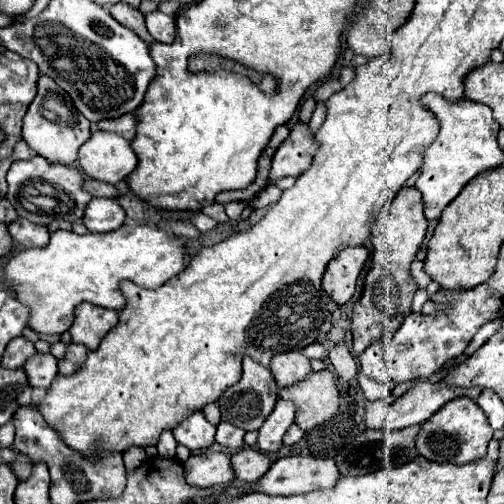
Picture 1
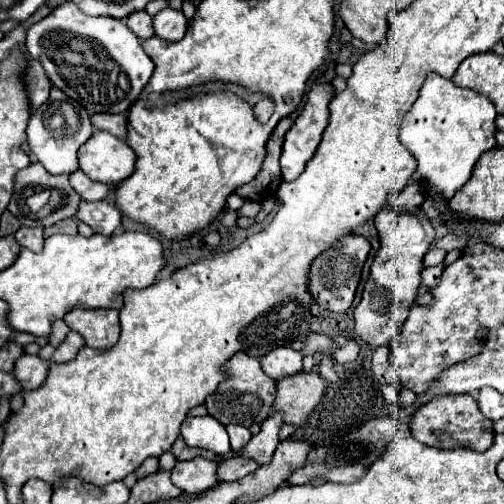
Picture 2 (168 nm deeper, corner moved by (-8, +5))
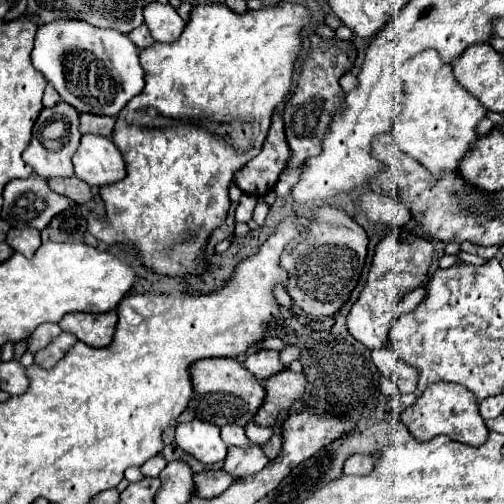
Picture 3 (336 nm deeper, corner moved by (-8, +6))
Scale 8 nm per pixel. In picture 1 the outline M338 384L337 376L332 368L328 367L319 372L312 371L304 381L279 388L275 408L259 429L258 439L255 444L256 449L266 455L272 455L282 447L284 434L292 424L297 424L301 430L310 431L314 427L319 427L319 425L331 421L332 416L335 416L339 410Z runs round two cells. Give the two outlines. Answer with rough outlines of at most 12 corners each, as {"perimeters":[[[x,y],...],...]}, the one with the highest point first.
{"perimeters":[[[332,368],[279,388],[296,406],[301,430],[331,421],[339,410]],[[278,399],[255,447],[272,455],[295,424],[296,406]]]}

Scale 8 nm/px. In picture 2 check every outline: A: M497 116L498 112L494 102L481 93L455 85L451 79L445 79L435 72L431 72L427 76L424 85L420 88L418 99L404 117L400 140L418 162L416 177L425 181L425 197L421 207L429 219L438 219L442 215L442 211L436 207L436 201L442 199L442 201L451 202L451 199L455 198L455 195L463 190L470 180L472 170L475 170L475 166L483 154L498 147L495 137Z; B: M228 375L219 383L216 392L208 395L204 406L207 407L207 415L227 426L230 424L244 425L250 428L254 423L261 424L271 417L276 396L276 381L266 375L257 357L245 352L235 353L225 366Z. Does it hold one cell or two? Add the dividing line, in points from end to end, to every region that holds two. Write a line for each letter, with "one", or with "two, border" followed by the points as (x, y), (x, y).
A: one
B: one

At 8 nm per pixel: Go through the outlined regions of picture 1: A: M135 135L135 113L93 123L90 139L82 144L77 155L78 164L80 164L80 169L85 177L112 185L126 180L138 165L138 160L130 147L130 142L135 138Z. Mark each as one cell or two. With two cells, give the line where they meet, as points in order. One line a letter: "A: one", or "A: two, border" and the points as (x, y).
A: two, border (92, 129), (111, 131), (117, 135), (122, 135), (129, 142)

